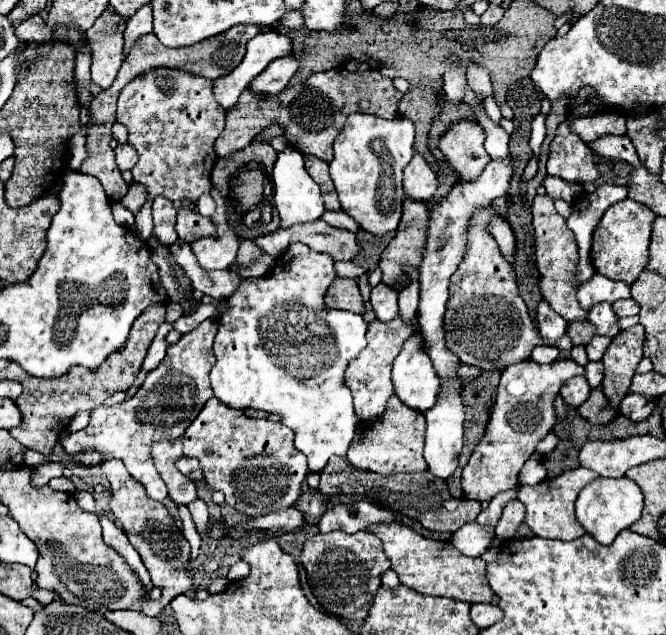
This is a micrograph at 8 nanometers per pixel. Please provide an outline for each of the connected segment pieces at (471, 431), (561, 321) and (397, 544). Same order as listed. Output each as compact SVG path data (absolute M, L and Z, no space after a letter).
M497 370L481 371L481 374L462 390L461 396L465 404L465 414L467 414L467 418L465 418L465 446L459 456L457 472L451 478L447 478L449 492L455 498L463 496L459 474L461 474L463 466L467 464L473 448L479 444L479 440L485 434L485 426L487 426L491 407L497 395L500 376L501 372Z
M545 300L537 308L537 324L539 324L541 338L551 344L555 344L567 330L565 318L561 318L557 312L553 312Z
M393 522L391 526L373 526L369 532L381 538L383 550L401 584L427 596L449 596L469 604L493 600L493 590L487 582L487 564L481 558L463 556L451 542L423 538L401 522Z

